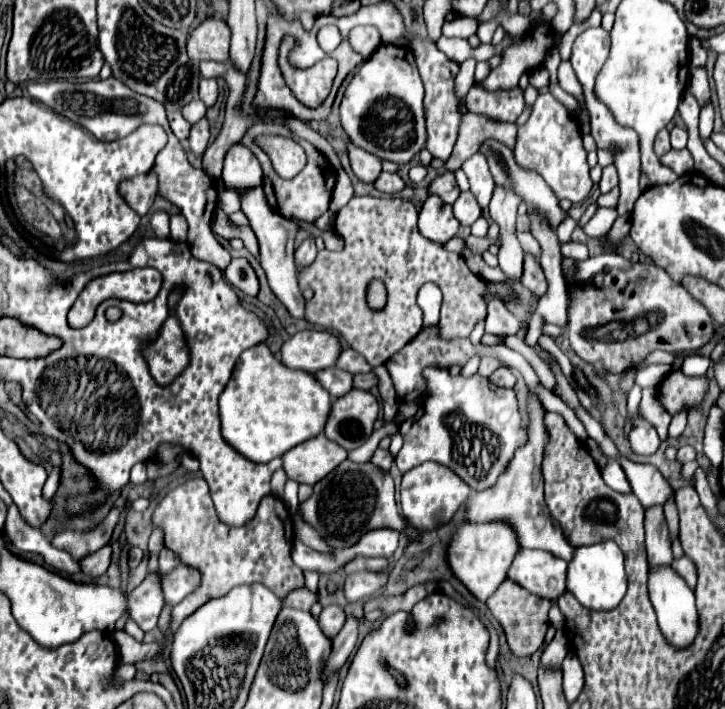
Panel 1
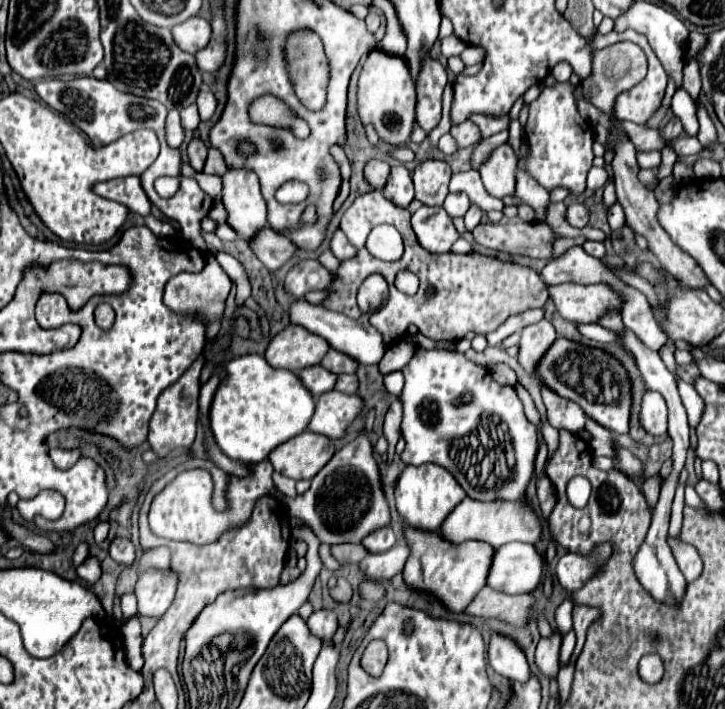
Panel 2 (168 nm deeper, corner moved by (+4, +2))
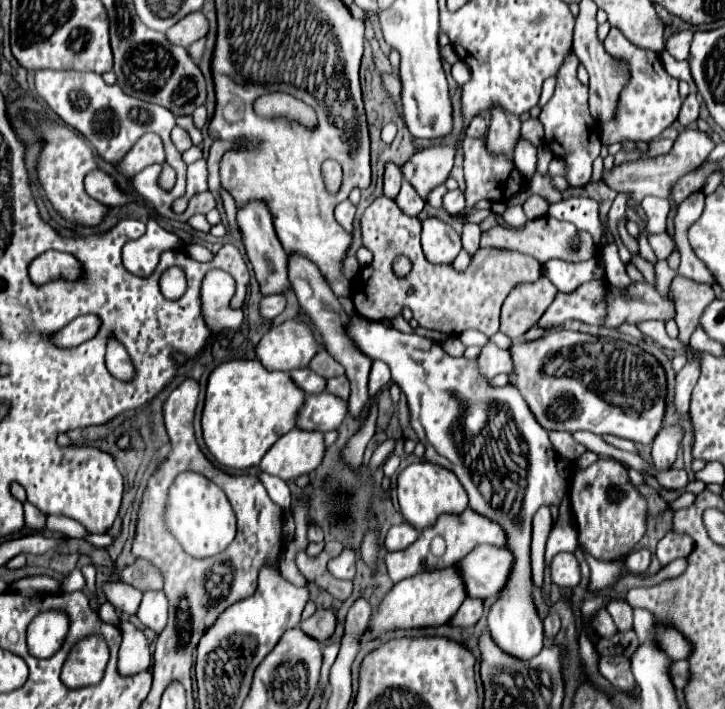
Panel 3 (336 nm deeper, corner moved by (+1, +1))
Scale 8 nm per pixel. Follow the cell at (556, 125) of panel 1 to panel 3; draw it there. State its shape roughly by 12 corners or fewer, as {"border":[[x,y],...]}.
{"border":[[570,51],[542,107],[546,145],[584,187],[600,155],[588,87]]}

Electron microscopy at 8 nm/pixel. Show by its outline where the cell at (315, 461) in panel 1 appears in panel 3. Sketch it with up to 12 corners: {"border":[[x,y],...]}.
{"border":[[292,429],[260,461],[284,481],[314,471],[322,433]]}

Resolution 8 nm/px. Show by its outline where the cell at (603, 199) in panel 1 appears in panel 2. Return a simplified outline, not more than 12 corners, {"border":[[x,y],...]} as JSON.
{"border":[[615,202],[607,215],[611,230],[620,230],[625,225],[622,206]]}

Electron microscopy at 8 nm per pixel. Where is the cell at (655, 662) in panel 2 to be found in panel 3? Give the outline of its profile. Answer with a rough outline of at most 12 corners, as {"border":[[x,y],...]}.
{"border":[[674,661],[672,679],[676,691],[690,681],[688,661]]}

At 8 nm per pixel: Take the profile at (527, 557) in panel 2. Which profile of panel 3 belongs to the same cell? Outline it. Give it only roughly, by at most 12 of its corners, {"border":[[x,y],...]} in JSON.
{"border":[[480,545],[456,563],[468,597],[502,591],[506,547]]}

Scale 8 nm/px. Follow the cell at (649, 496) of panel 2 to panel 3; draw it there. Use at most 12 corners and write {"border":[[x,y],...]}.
{"border":[[668,425],[652,443],[658,471],[672,467],[684,437],[682,425]]}

